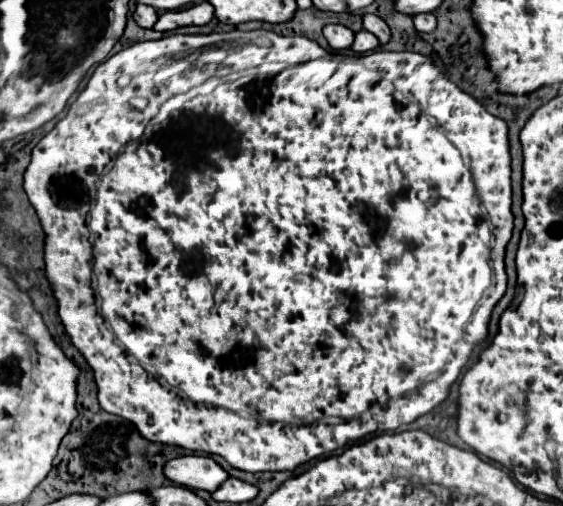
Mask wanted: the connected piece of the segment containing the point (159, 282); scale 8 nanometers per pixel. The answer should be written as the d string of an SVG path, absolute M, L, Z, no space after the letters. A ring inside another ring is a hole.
M234 29L221 33L171 35L171 37L165 37L161 41L139 41L139 43L127 47L127 49L121 49L119 53L111 55L109 59L105 59L93 71L93 75L91 75L85 91L69 107L67 115L33 147L33 157L31 157L31 163L29 163L27 171L25 171L25 181L23 181L25 193L27 193L29 201L31 201L31 205L35 207L35 213L37 213L39 223L41 223L43 233L45 233L45 275L47 275L47 279L51 283L51 289L53 289L53 295L57 299L59 317L61 317L61 321L65 325L65 331L71 337L73 345L83 353L83 357L87 359L87 363L91 365L91 369L95 373L95 383L97 383L97 389L99 389L99 403L101 403L101 407L107 413L115 413L115 415L131 421L139 429L139 433L143 433L143 437L147 437L149 441L177 445L177 447L185 447L189 451L199 451L199 453L221 455L233 467L243 469L243 471L251 471L251 473L257 473L257 471L291 471L291 469L295 469L295 467L299 467L299 465L303 465L303 463L307 463L311 459L317 459L317 457L323 457L323 455L327 455L327 453L331 453L335 449L341 449L347 441L357 441L357 439L361 439L365 435L371 435L371 433L395 431L397 427L407 425L407 423L419 419L421 415L429 413L431 409L435 409L439 403L443 403L447 399L451 385L461 375L461 369L467 365L473 349L487 339L491 311L493 311L493 307L497 305L497 301L507 291L505 247L507 247L507 243L511 239L511 231L513 231L513 213L511 213L513 187L511 187L511 153L509 153L509 129L507 129L507 123L503 119L491 115L475 97L471 97L471 95L463 93L461 89L457 89L457 85L451 83L435 67L435 63L429 57L425 57L425 55L409 51L375 51L367 55L361 55L361 57L347 57L342 54L328 54L325 49L317 45L317 42L311 41L313 40L307 37L283 37L283 35L277 35L277 33L265 31L265 29L253 31ZM138 78L149 78L149 83L131 83L132 80ZM159 86L161 87L161 92L156 93L156 88ZM140 97L148 101L145 111L137 111L137 109L133 109L130 105L130 101L133 98ZM423 113L429 115L429 117L433 117L435 121L439 121L439 125L431 123ZM99 173L103 173L103 177L101 177L101 183L97 187L97 193L95 193L95 199L93 199L93 205L91 205L91 189L95 189L95 183L99 181ZM475 187L477 187L479 197L475 193ZM481 203L487 209L489 223L493 225L493 233L497 237L497 243L493 245L493 269L495 269L495 277L493 277L493 269L489 265L489 261L491 261L491 227L487 223L487 215L485 215L485 209L483 209Z

